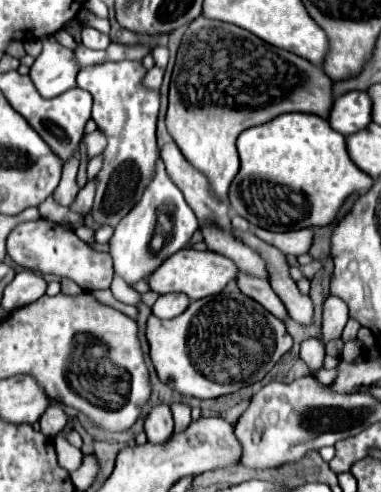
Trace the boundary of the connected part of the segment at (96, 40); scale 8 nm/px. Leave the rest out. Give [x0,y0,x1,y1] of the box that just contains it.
[81,27,111,49]

